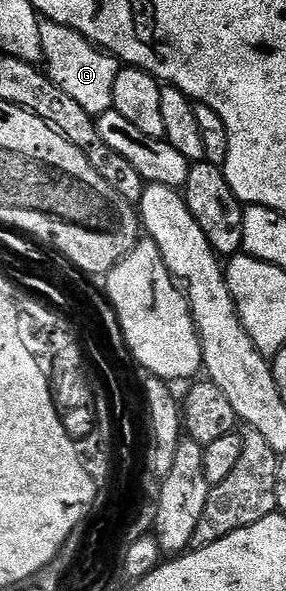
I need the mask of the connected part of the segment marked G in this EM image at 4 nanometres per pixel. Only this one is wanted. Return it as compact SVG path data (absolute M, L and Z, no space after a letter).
M41 19L41 36L43 37L44 70L49 79L63 89L73 100L83 105L87 113L94 117L113 110L115 97L115 77L119 77L123 66L121 60L116 59L108 51L101 50L97 44L83 37L73 27L59 25L59 21Z

